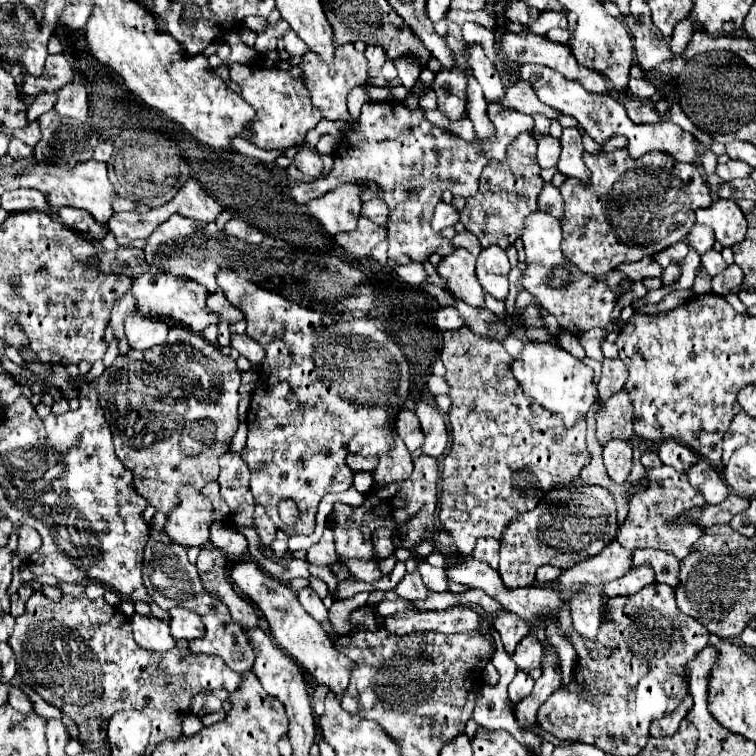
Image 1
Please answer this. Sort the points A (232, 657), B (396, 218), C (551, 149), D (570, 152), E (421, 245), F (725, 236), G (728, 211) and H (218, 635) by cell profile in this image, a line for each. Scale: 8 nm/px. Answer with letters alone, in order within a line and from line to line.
A H
B E
C
D
F G

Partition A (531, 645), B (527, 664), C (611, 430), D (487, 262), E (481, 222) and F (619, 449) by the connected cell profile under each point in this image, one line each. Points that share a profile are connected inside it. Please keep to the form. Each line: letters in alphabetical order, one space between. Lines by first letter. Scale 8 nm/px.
A B
C
D
E
F

